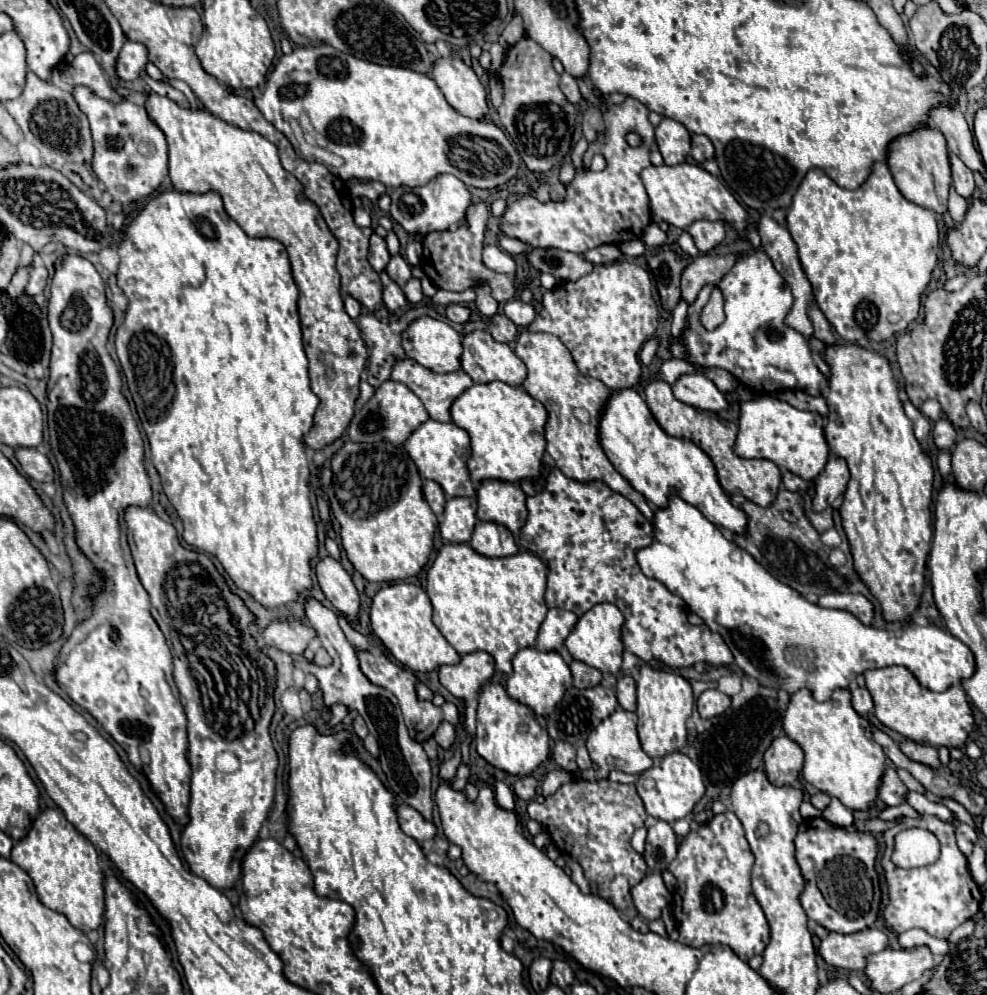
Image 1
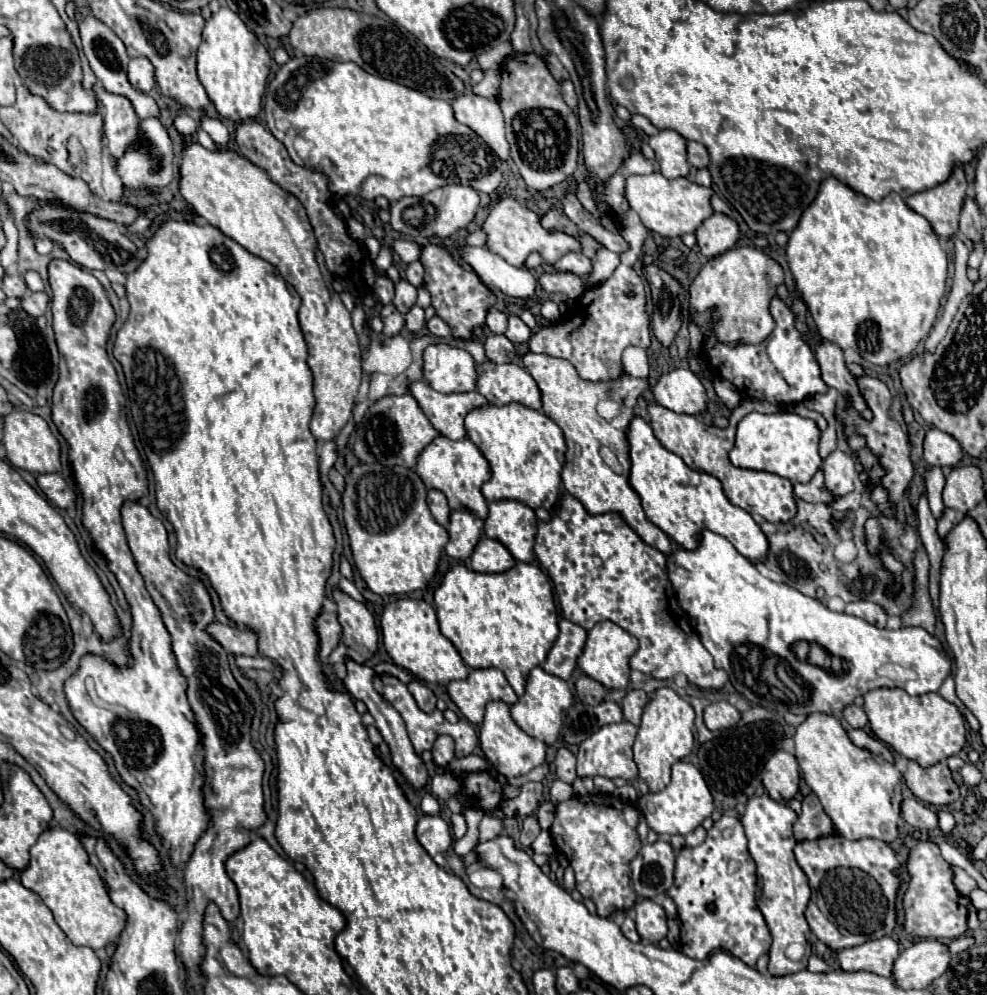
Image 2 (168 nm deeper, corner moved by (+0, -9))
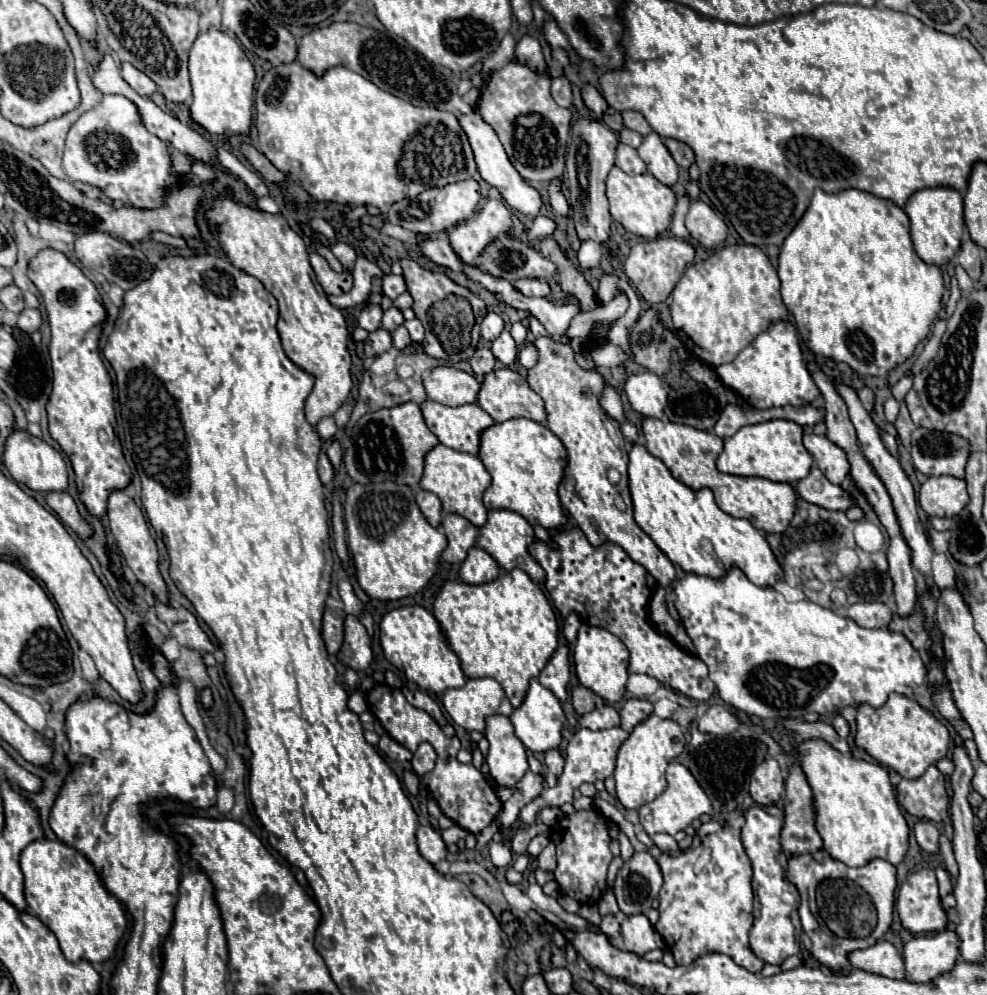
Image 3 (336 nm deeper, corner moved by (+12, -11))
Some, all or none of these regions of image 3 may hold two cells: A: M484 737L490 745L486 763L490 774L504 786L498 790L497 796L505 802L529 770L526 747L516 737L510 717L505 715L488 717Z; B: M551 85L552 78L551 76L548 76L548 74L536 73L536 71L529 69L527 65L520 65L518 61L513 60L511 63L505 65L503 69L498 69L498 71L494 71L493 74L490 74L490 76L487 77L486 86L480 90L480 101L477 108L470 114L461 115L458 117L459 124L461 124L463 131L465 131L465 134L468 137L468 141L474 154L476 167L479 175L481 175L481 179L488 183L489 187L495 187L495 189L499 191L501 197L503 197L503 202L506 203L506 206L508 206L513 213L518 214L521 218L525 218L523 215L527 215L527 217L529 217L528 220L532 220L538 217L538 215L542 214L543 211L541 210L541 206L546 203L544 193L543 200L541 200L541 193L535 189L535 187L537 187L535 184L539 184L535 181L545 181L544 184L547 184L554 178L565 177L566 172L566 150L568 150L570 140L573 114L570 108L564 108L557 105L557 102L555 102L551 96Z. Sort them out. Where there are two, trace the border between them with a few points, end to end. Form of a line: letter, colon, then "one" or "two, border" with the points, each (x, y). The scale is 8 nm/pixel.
A: one
B: two, border (476, 109), (496, 134), (514, 168), (527, 181), (534, 184)

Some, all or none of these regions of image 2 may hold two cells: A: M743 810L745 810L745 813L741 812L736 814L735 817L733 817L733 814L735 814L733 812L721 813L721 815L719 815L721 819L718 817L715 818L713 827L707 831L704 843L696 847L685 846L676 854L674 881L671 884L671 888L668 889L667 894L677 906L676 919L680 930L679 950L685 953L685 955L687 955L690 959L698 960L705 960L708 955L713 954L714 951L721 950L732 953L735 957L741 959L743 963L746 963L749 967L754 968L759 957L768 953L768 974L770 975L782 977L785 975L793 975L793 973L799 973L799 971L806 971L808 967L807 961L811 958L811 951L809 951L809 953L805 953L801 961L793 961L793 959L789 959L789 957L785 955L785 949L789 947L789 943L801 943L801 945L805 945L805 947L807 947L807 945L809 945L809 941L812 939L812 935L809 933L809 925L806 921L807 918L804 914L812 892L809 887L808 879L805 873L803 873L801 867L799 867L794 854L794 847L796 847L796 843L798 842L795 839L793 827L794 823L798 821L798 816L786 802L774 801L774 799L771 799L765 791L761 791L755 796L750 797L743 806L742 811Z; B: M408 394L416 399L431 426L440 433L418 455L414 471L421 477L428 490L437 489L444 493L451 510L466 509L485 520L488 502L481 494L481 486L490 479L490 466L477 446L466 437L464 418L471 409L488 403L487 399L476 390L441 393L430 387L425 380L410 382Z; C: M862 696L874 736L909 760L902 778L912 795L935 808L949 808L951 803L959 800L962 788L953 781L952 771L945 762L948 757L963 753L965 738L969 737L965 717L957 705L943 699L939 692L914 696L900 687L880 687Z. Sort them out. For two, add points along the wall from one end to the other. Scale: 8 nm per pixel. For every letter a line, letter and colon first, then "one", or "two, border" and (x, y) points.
A: two, border (739, 814), (747, 850), (755, 865), (756, 906), (766, 922), (771, 937), (768, 952)
B: two, border (440, 434), (454, 439), (465, 437)
C: two, border (909, 760), (912, 759), (922, 766), (944, 761)

